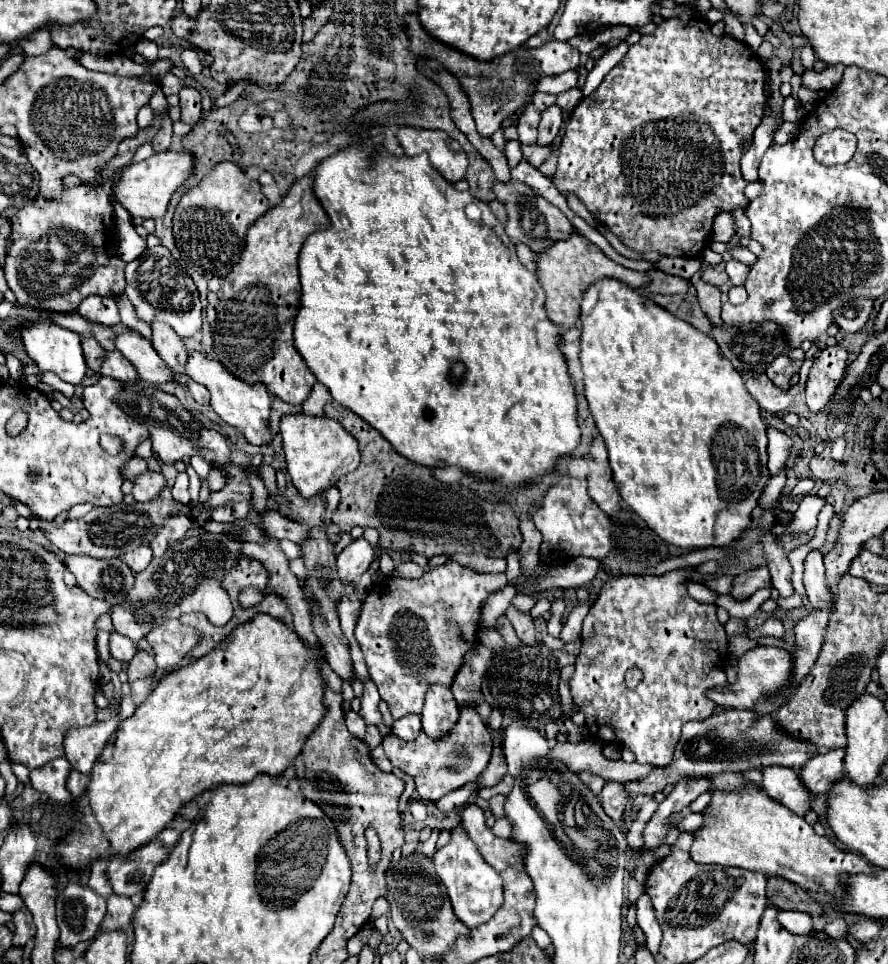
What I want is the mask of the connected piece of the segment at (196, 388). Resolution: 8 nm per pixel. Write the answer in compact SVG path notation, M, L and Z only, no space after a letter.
M188 379L188 391L192 393L192 397L194 397L194 401L198 403L198 405L208 405L208 389L206 387L202 387L200 383L196 383L194 379Z

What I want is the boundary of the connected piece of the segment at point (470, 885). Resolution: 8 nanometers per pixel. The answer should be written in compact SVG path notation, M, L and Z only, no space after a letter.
M460 827L452 831L452 841L446 847L438 849L432 861L436 865L440 881L446 887L456 917L466 927L482 925L502 905L502 877L492 867L488 867L484 859L480 859L480 853L476 851L476 847L472 847L472 841L468 839L468 835L464 835L464 831L460 831Z

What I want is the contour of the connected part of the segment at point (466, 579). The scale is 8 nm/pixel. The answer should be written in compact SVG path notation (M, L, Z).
M448 561L446 565L424 573L420 579L392 577L370 589L364 599L354 635L362 647L368 673L376 683L380 697L388 703L394 719L422 711L424 687L428 687L428 683L440 683L444 687L452 685L454 675L464 663L464 657L476 645L476 623L480 619L480 609L486 595L498 591L504 587L504 583L508 583L504 573L478 573L470 567L458 565L456 561Z

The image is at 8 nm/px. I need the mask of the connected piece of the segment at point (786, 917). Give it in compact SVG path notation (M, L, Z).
M780 911L778 923L794 935L808 935L812 931L812 917L798 911Z

